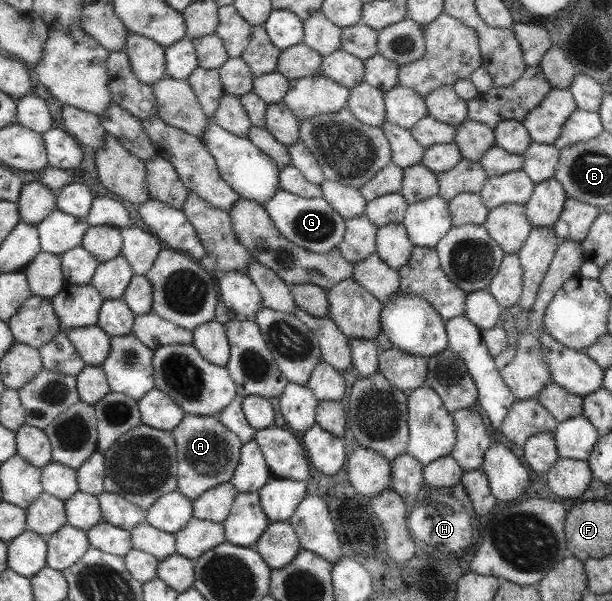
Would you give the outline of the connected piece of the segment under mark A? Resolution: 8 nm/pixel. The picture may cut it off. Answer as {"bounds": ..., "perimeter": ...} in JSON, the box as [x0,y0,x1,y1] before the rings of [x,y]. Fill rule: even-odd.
{"bounds":[172,414,244,501],"perimeter":[[[199,414],[185,415],[183,421],[172,430],[176,437],[179,459],[180,492],[192,501],[222,483],[228,483],[240,465],[244,443],[218,417]]]}

